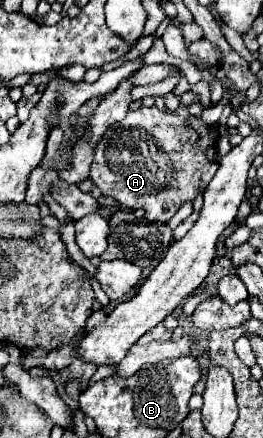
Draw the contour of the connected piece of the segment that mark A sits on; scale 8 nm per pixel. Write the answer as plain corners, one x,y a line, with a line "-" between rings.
153,105
153,107
141,107
141,109
137,109
137,111
129,111
129,115
125,117
125,121
123,121
121,127
109,127
109,129
107,129
103,141
97,145
97,151
95,151
95,159
93,159
89,177
91,177
91,181
95,183
95,187
101,189
101,195
117,199
117,201
119,201
123,207
127,207
127,209
145,209
145,219
149,219
149,221
165,221
165,223
167,223
167,221
179,211
179,207
181,207
185,201
193,201
193,199
205,189
205,185
211,181
211,177
215,175
215,171
217,171
217,161
219,161
219,159
217,159
217,149
215,149
217,139
219,139
219,135
217,135
217,131
215,131
215,127
205,125
205,123
203,123
201,119
197,119
197,117
185,117
185,119
183,119
183,117
173,115
173,113
163,113
163,111
159,111
155,105

